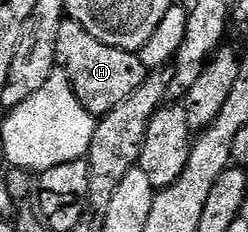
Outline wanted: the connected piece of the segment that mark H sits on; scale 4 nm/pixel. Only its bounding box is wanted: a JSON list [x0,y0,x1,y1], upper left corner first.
[55,18,149,118]

